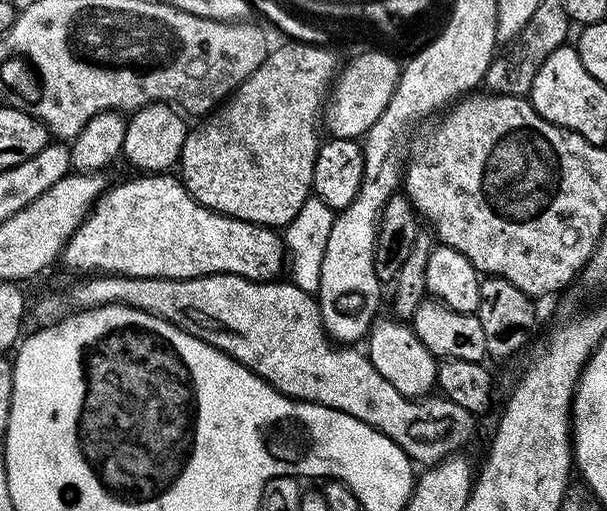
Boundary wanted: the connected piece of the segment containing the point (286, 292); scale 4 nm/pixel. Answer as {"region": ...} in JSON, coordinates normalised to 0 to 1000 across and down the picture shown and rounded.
{"region":[[[349,536],[339,538],[333,544],[313,544],[313,546],[273,546],[273,544],[219,544],[217,540],[193,540],[193,538],[152,538],[142,544],[138,550],[129,550],[122,558],[102,568],[89,569],[76,579],[72,579],[56,601],[56,620],[63,628],[61,634],[66,636],[84,636],[97,630],[100,620],[107,616],[117,616],[127,609],[137,607],[140,601],[163,601],[171,599],[178,593],[201,593],[208,595],[211,601],[231,603],[236,609],[247,611],[250,616],[260,616],[270,626],[277,626],[288,634],[290,640],[300,642],[303,648],[311,650],[316,658],[326,659],[329,665],[339,667],[349,679],[359,681],[362,687],[369,687],[374,695],[381,697],[382,703],[389,703],[402,718],[414,722],[420,734],[427,736],[428,742],[435,742],[445,751],[455,765],[465,767],[465,771],[479,777],[481,781],[489,781],[494,787],[521,789],[529,791],[534,796],[557,800],[560,806],[570,808],[573,814],[586,816],[590,822],[596,824],[600,830],[610,832],[613,838],[623,840],[631,851],[643,855],[649,861],[652,869],[672,890],[684,908],[707,914],[712,912],[733,894],[746,888],[751,881],[756,881],[758,865],[761,865],[776,832],[781,824],[779,810],[771,806],[768,800],[761,800],[758,793],[751,793],[740,781],[727,773],[705,773],[689,781],[669,779],[666,773],[659,771],[656,761],[649,753],[638,746],[636,738],[623,730],[616,722],[616,714],[608,706],[605,693],[600,693],[595,685],[586,687],[588,681],[572,679],[567,675],[552,675],[545,661],[542,659],[539,648],[534,642],[534,628],[529,620],[529,605],[526,587],[494,562],[488,560],[479,550],[470,550],[470,554],[461,554],[463,550],[437,550],[437,548],[420,548],[399,544],[395,538],[389,536]]]}

